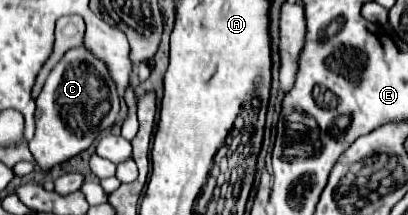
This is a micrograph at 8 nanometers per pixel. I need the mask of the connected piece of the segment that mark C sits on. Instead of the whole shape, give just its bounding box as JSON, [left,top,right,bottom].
[28,48,120,170]

